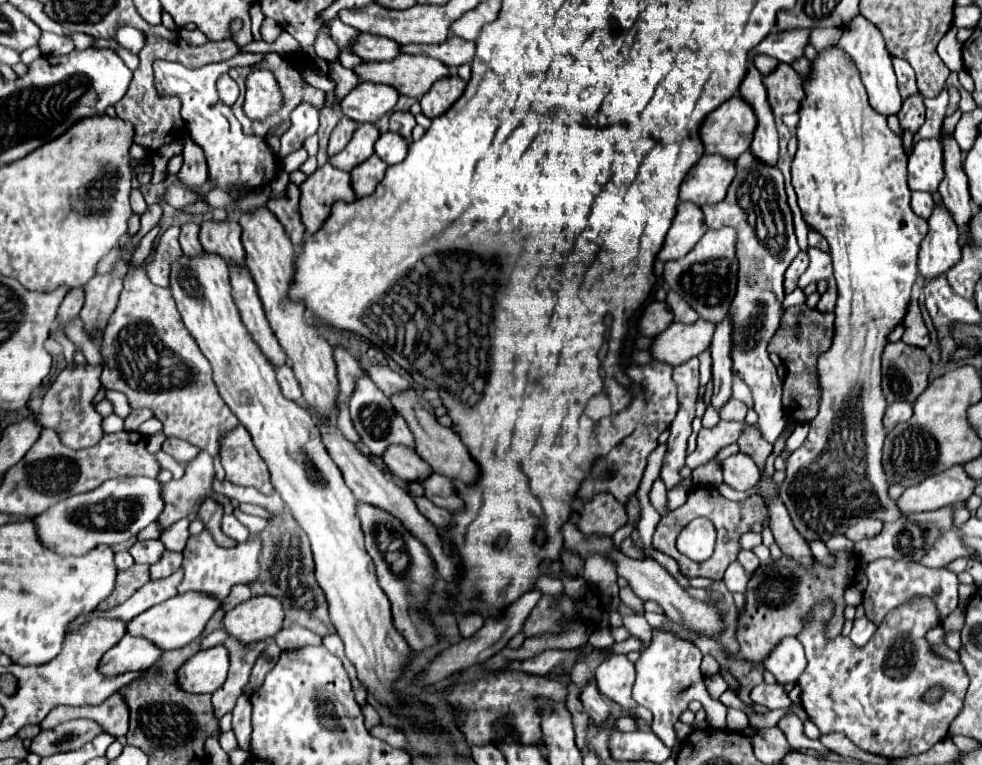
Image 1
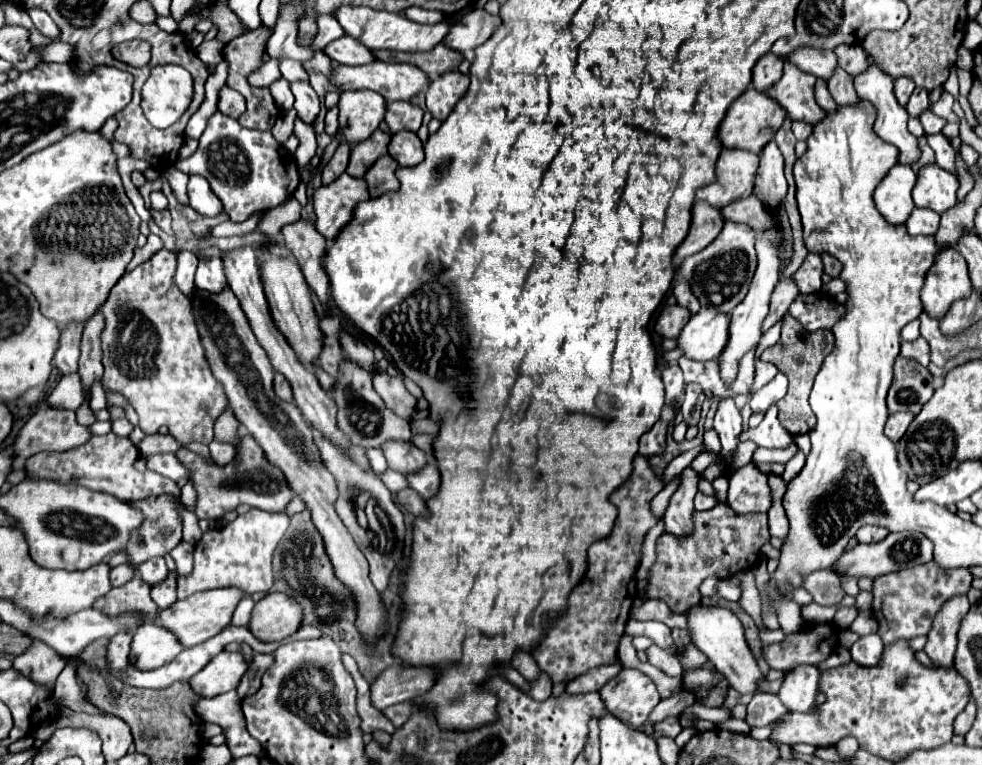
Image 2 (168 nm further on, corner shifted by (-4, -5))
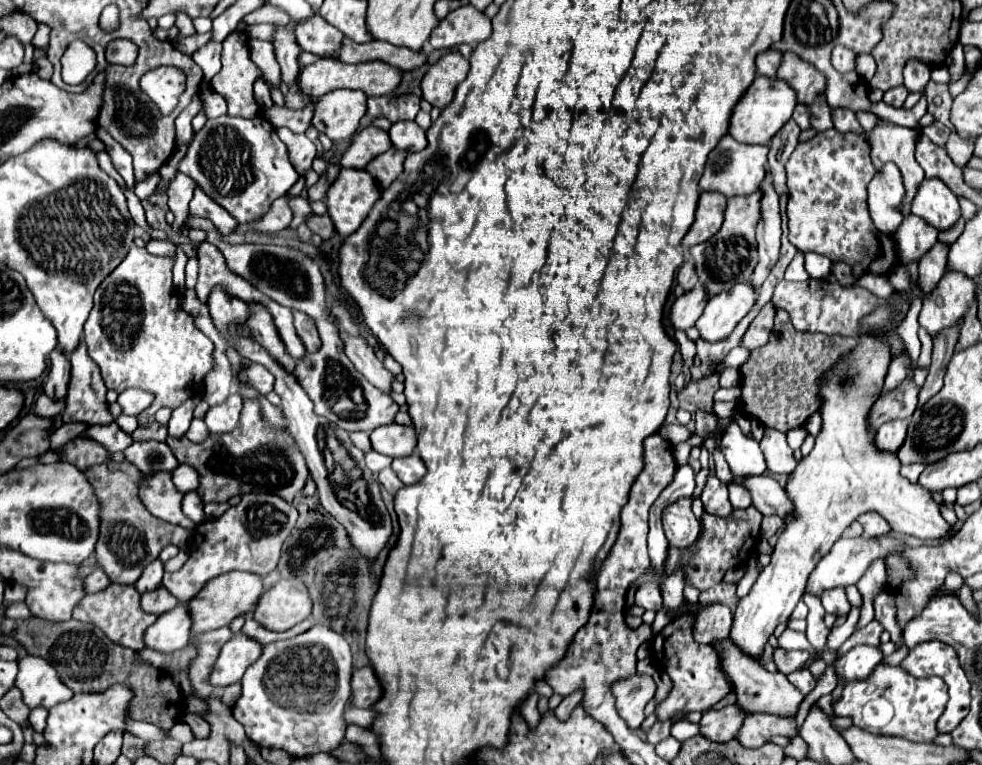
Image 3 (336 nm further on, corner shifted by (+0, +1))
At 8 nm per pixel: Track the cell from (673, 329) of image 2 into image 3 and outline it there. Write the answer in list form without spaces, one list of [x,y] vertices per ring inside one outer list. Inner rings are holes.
[[[695,285],[693,291],[683,293],[671,307],[671,325],[675,329],[689,329],[695,325],[695,321],[701,317],[701,311],[705,309],[705,303],[709,301],[709,293],[705,287]]]

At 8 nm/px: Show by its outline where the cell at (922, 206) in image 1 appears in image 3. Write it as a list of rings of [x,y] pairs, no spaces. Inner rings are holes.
[[[909,215],[895,231],[893,241],[897,245],[897,255],[901,255],[901,263],[913,263],[937,243],[937,229],[929,227],[921,217]]]

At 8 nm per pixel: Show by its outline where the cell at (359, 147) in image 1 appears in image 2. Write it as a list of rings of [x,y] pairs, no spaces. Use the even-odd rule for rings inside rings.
[[[377,129],[371,137],[367,137],[361,143],[355,143],[351,147],[351,159],[349,159],[349,167],[347,173],[351,177],[363,177],[365,171],[381,157],[387,155],[387,145],[391,141],[391,135],[383,133],[381,129]]]

